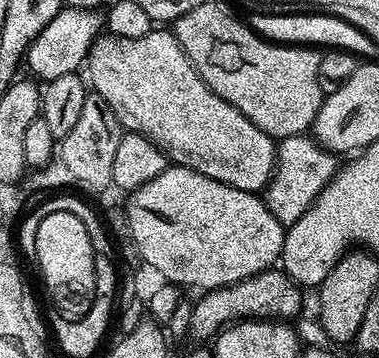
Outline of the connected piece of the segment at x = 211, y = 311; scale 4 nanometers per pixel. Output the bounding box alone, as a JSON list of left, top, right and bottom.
[187,269,303,341]

